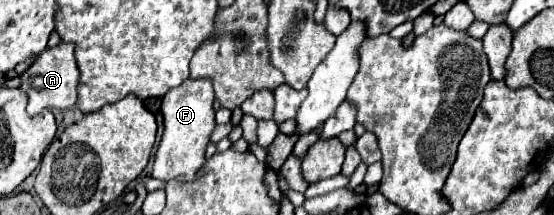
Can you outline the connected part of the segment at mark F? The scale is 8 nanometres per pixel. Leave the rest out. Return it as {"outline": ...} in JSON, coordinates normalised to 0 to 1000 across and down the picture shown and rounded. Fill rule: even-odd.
{"outline":[[[375,363],[365,372],[332,372],[325,409],[310,409],[292,456],[292,530],[296,530],[296,623],[289,651],[289,679],[278,726],[278,781],[274,828],[285,837],[329,837],[347,847],[361,781],[368,772],[372,735],[372,679],[379,660],[379,623],[390,586],[386,567],[386,419],[383,381]]]}

